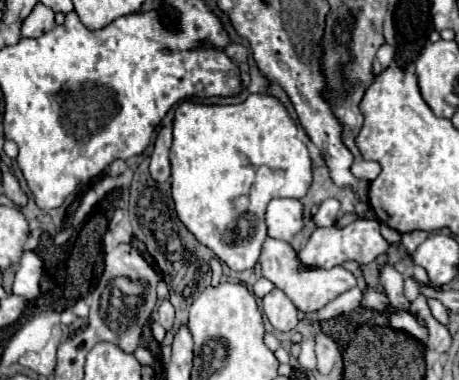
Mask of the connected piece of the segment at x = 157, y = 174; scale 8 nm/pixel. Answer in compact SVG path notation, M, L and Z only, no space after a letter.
M161 127L155 139L155 147L151 153L151 177L155 181L169 179L169 147L171 147L171 127Z

